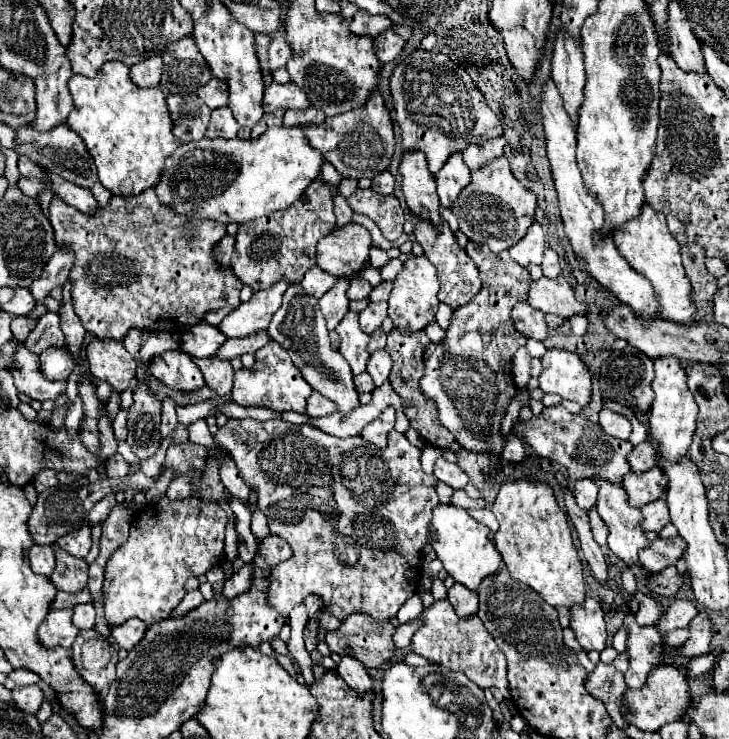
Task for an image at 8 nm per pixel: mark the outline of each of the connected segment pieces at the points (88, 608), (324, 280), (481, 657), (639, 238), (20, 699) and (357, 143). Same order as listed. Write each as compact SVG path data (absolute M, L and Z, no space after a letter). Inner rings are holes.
M77 604L75 606L75 614L73 614L73 624L77 624L77 628L85 628L91 630L95 626L95 610L91 604Z
M313 266L305 278L301 280L301 286L303 290L309 294L309 296L315 296L315 298L321 298L327 290L333 288L333 284L337 282L335 276L329 276L327 272L323 272L319 266Z
M439 600L431 608L423 610L421 614L423 626L413 636L413 652L427 658L429 662L441 664L449 670L459 670L467 678L471 678L479 688L497 686L501 694L509 700L509 684L507 684L507 670L505 670L505 656L497 648L493 636L487 632L483 622L477 616L461 620L449 600Z
M645 202L641 214L637 218L625 222L623 226L619 226L613 232L613 238L615 238L619 252L631 264L631 268L649 278L649 282L651 282L651 286L659 298L663 318L685 324L685 326L693 324L691 316L695 312L695 306L691 300L691 286L689 286L689 280L687 280L683 264L681 264L679 242L667 230L665 214L649 208L649 204Z
M23 686L23 688L13 688L13 700L15 704L29 714L37 714L43 702L43 692L39 686Z
M373 92L363 108L327 118L327 122L321 124L321 128L315 128L315 124L309 124L303 128L309 144L323 152L325 160L335 166L335 170L343 178L373 178L379 172L387 170L393 154L395 154L395 134L393 134L393 122L389 116L389 110L385 108L383 96L379 92Z

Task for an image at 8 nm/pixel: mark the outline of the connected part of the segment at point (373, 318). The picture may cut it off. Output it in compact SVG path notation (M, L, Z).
M369 302L369 306L359 314L361 330L365 334L373 334L387 316L387 302Z

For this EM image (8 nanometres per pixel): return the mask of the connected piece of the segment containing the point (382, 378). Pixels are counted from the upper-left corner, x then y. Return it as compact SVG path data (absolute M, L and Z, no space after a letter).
M377 350L371 354L369 362L367 362L367 372L371 374L375 388L379 388L383 382L387 382L389 372L391 372L391 358L385 350Z

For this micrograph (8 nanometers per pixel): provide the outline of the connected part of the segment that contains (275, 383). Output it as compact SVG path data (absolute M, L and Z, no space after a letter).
M269 342L265 348L255 352L255 364L253 368L243 368L241 378L233 378L233 402L239 406L263 406L273 412L285 412L293 410L299 414L305 414L307 398L311 396L313 388L305 382L299 368L289 360L289 354L283 350L281 344Z

